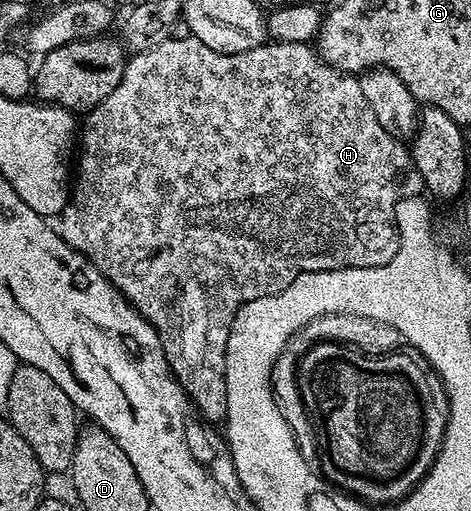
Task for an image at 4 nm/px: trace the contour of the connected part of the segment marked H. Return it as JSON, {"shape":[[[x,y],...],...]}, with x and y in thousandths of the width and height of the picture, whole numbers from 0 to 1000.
{"shape":[[[359,72],[352,80],[344,80],[344,88],[327,88],[327,96],[287,102],[263,125],[259,159],[251,159],[251,174],[242,174],[242,182],[234,182],[234,190],[225,190],[225,198],[217,198],[217,205],[208,205],[200,215],[185,219],[180,233],[187,235],[180,241],[176,235],[174,254],[166,264],[170,337],[163,342],[159,337],[157,364],[151,368],[144,399],[136,403],[134,417],[123,423],[127,462],[166,495],[183,501],[208,528],[217,530],[223,542],[289,599],[293,613],[301,613],[301,620],[318,626],[344,667],[348,697],[361,714],[365,732],[374,736],[376,746],[386,753],[386,761],[406,781],[410,796],[442,824],[473,822],[480,814],[480,746],[476,744],[476,732],[480,730],[480,667],[488,659],[493,630],[512,597],[539,589],[548,581],[565,581],[607,566],[607,558],[616,558],[616,550],[624,550],[624,542],[633,542],[639,530],[699,530],[701,526],[726,526],[728,523],[800,523],[805,515],[822,515],[826,505],[839,499],[843,487],[849,485],[849,458],[841,446],[845,393],[860,382],[879,382],[902,372],[900,348],[896,339],[887,339],[887,331],[879,323],[873,294],[851,274],[839,272],[828,260],[820,260],[820,252],[811,249],[803,229],[794,229],[794,213],[786,213],[786,198],[777,198],[777,190],[769,182],[762,153],[754,145],[703,131],[684,114],[669,90],[652,84],[565,80],[554,92],[482,108],[480,104],[463,104],[454,96],[437,96],[437,88],[429,88],[429,80],[418,76],[374,78]]]}

